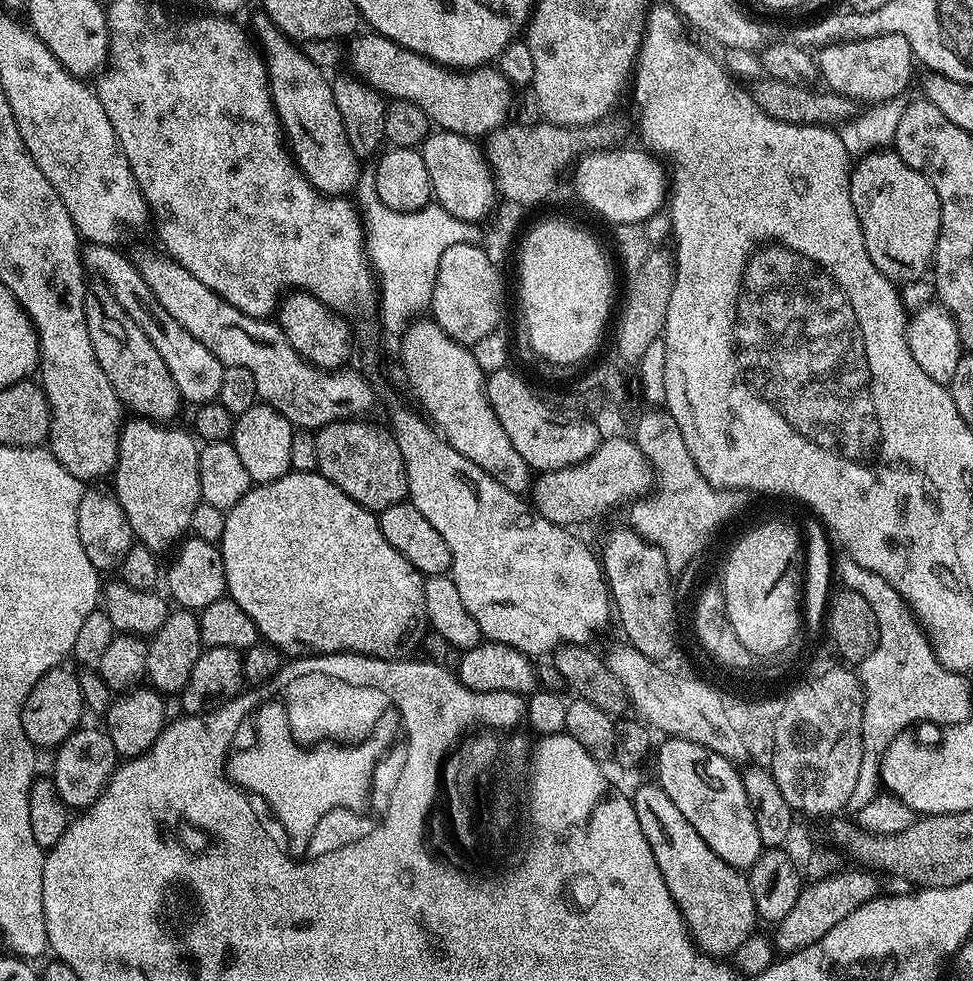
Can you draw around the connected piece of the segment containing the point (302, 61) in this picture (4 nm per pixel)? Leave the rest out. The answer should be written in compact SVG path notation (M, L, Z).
M263 10L253 14L252 28L255 43L266 61L268 88L292 159L305 178L324 195L351 193L360 180L362 160L350 146L350 138L346 138L346 126L342 114L338 114L329 77L324 77L327 76L325 69L314 66L314 62L306 58L303 47L290 39Z

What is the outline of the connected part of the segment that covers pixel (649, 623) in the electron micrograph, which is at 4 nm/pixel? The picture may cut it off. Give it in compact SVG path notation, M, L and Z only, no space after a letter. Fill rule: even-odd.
M625 530L616 532L608 540L608 545L602 552L602 567L604 579L608 581L608 590L614 612L620 615L620 628L625 632L627 643L641 651L648 659L667 661L672 645L672 605L668 598L668 588L674 583L673 577L666 566L666 558L658 546L647 544L637 532Z

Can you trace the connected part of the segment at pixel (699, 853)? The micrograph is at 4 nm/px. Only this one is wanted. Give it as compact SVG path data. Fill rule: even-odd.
M651 783L640 787L635 794L632 794L638 826L641 827L642 834L645 835L650 850L653 851L654 860L662 872L666 888L670 890L671 897L679 907L695 947L706 952L706 956L710 958L729 957L753 935L754 924L758 922L748 877L741 869L732 867L724 859L718 858L718 854L710 850L710 846L707 846L705 839L698 834L694 826L686 821L678 806L670 801L670 796L657 783Z

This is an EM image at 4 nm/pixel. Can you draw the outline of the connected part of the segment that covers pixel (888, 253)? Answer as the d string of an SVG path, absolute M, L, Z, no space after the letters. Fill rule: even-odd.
M877 150L855 161L850 172L850 198L862 226L866 254L883 276L901 282L929 275L940 233L940 203L925 176L906 166L895 150Z

